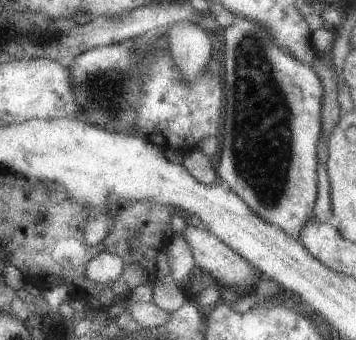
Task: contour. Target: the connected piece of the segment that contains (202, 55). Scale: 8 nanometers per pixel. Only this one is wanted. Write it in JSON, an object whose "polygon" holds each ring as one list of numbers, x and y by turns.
{"polygon":[[174,22,167,27,170,57,184,81,196,79,196,75,208,68,210,59,210,39,208,33,199,25,190,22]]}

